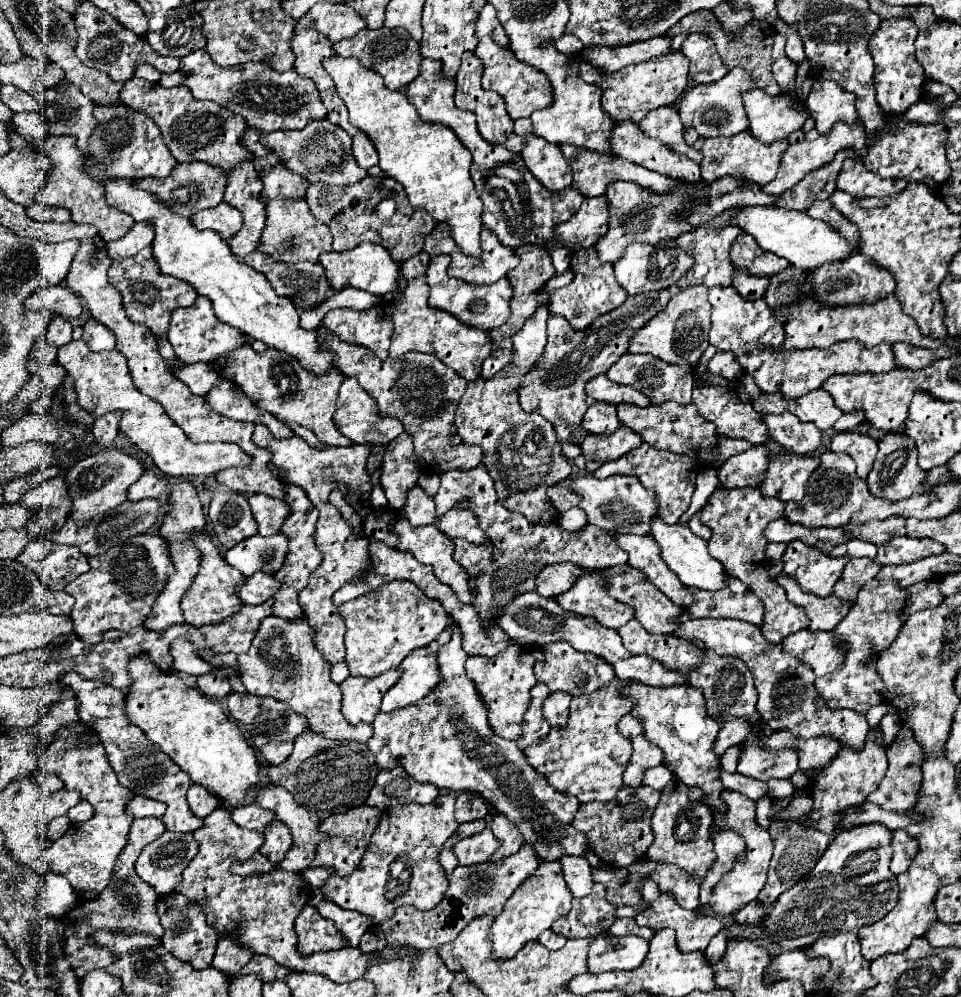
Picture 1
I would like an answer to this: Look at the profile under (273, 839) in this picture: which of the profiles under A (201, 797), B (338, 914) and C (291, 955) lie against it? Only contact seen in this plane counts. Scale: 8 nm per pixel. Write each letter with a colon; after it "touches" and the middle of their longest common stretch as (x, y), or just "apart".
A: apart
B: apart
C: touches (263, 841)

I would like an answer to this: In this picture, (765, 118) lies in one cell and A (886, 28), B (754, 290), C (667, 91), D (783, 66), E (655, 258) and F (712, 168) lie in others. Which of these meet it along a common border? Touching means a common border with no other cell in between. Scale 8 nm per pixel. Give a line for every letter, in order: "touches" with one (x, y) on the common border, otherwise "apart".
A: apart
B: apart
C: apart
D: touches (787, 93)
E: apart
F: touches (763, 141)

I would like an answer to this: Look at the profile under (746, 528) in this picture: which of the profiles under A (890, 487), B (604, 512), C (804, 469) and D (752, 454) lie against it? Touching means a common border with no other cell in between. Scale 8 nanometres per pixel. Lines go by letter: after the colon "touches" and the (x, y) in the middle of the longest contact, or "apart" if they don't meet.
A: apart
B: apart
C: touches (770, 496)
D: touches (739, 488)

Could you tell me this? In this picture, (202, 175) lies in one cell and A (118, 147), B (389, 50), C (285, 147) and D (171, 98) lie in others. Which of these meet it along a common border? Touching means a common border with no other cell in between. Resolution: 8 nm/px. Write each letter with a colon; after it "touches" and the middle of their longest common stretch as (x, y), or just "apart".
A: touches (158, 177)
B: apart
C: apart
D: touches (205, 162)

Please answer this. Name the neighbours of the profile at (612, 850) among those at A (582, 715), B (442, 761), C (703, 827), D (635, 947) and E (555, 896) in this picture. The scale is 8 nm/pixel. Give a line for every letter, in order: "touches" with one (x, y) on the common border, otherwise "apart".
A: touches (603, 801)
B: touches (580, 830)
C: touches (651, 825)
D: apart
E: apart

